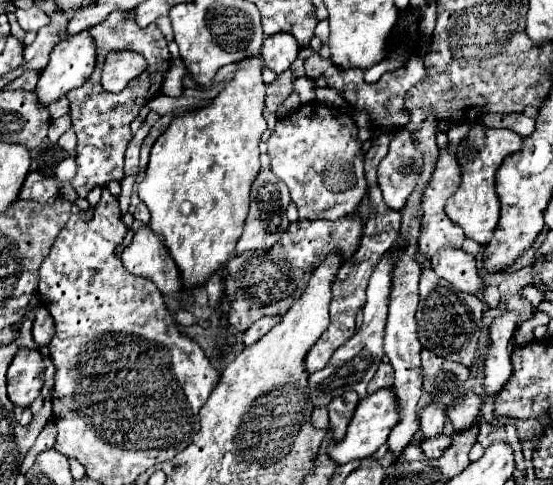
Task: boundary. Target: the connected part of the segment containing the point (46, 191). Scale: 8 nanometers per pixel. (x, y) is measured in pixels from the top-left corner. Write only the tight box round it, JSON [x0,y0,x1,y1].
[21,171,61,203]

